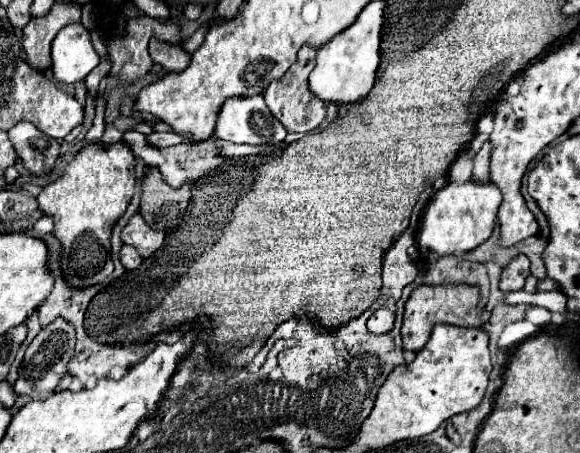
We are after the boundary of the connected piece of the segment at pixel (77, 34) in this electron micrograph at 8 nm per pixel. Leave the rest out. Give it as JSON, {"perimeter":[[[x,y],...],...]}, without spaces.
{"perimeter":[[[80,24],[64,26],[52,42],[52,74],[58,82],[74,84],[84,80],[96,66],[98,54],[90,42],[90,32]]]}

